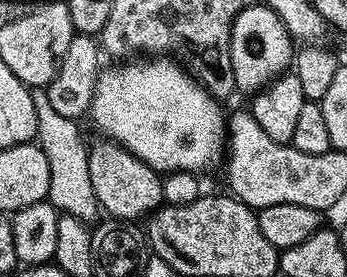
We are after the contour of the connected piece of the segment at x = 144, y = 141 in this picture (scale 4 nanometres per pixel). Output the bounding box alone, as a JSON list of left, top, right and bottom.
[87,55,226,175]

